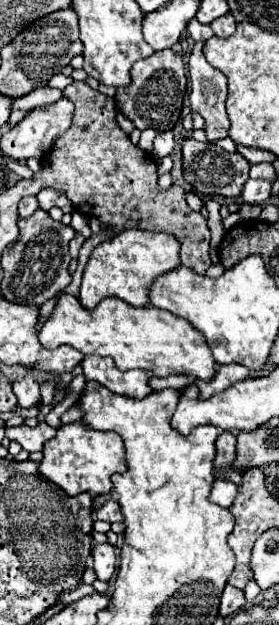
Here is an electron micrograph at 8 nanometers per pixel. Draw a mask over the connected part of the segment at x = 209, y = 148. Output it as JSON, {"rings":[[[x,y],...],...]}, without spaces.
{"rings":[[[193,138],[183,140],[183,176],[201,194],[219,194],[237,198],[243,190],[243,184],[249,180],[249,168],[251,164],[239,152],[235,154],[225,152],[213,142],[197,142]]]}

